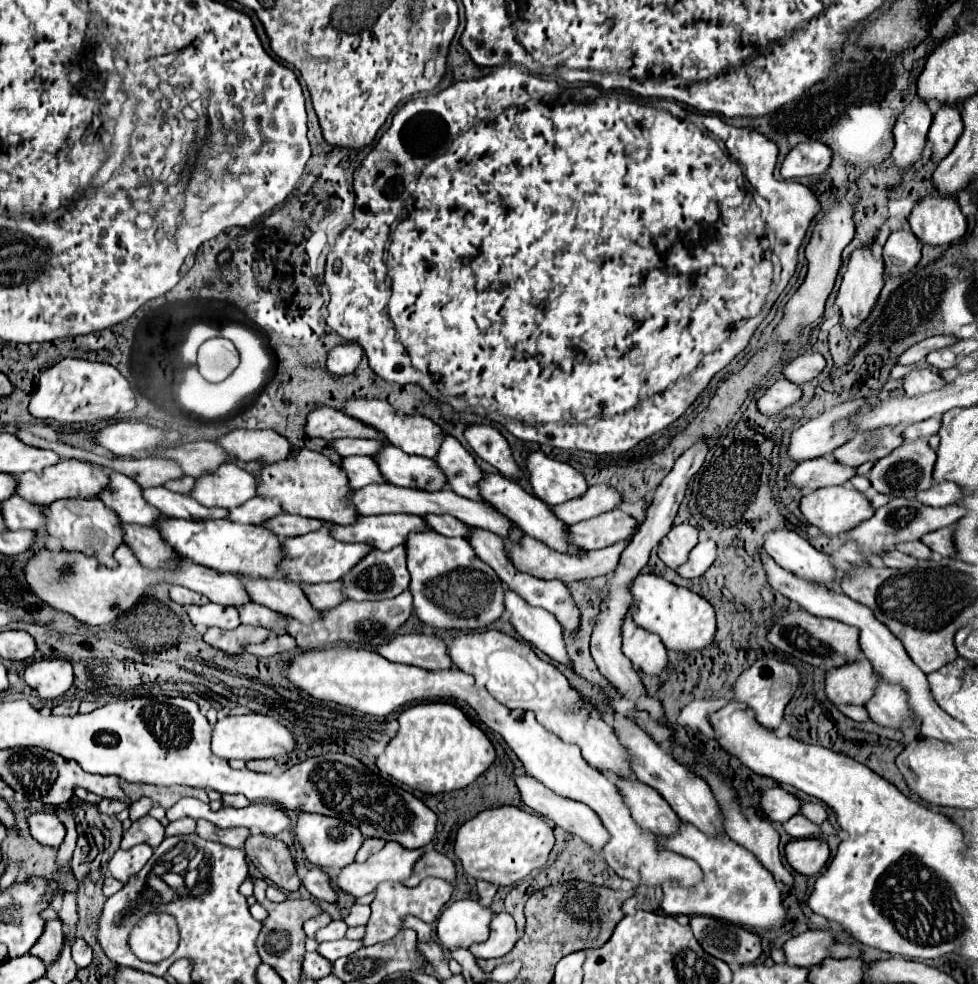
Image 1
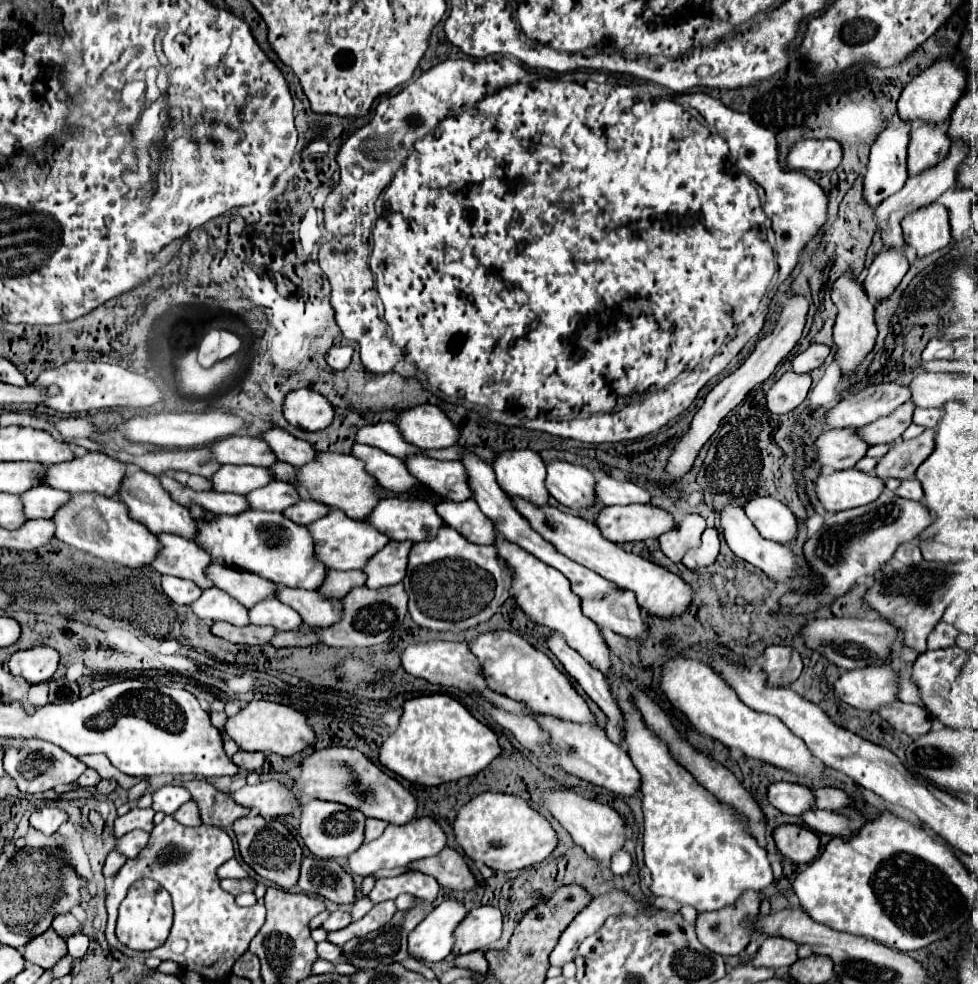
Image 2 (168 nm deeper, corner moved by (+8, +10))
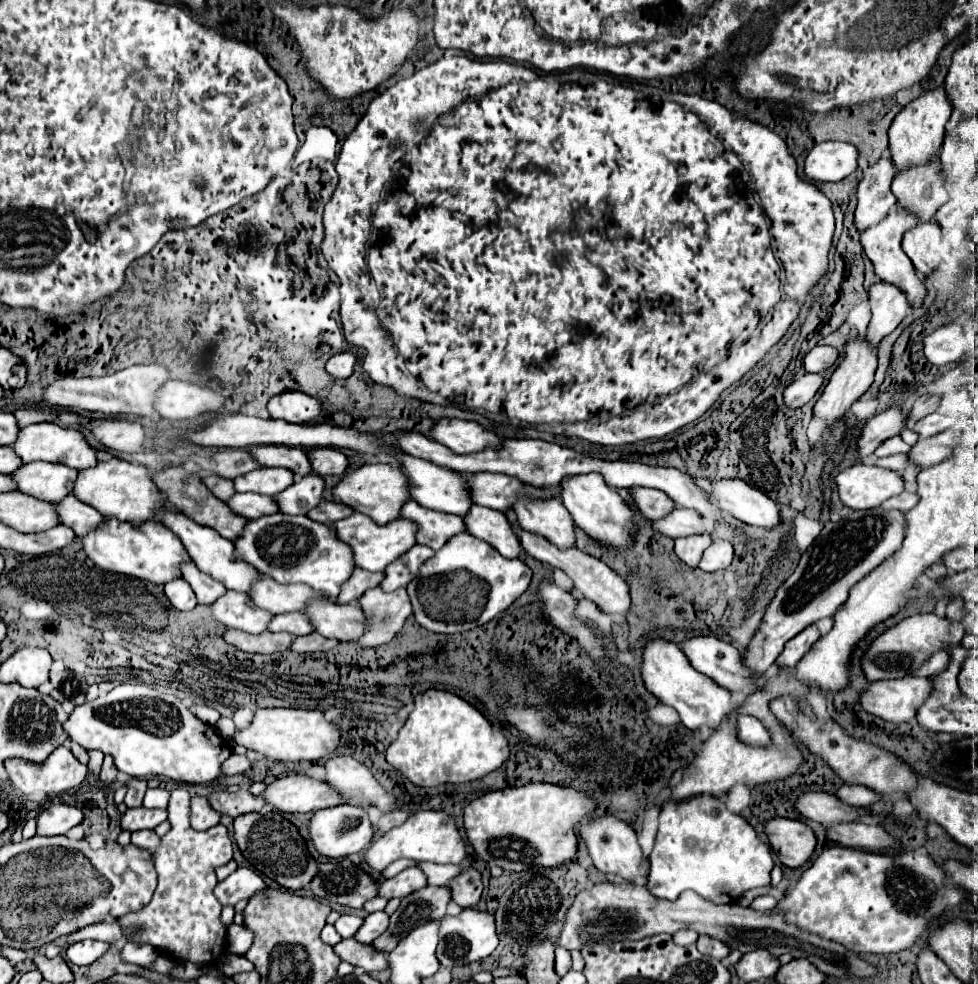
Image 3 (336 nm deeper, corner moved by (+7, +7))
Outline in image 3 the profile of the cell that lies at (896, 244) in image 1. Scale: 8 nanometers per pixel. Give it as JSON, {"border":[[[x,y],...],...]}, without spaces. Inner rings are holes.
{"border":[[[877,280],[869,288],[869,306],[873,312],[873,318],[867,328],[867,340],[869,344],[877,346],[883,336],[893,332],[899,322],[909,312],[909,302],[905,298],[905,292],[897,288],[895,284],[885,284],[883,280]]]}

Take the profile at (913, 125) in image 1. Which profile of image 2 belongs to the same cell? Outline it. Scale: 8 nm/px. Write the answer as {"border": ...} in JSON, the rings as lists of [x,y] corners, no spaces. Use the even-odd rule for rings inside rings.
{"border":[[[898,117],[892,119],[892,125],[882,131],[882,135],[876,139],[876,143],[870,149],[870,161],[864,173],[864,201],[868,207],[878,207],[884,199],[894,195],[900,187],[904,187],[906,175],[906,149],[908,149],[908,137],[910,137],[910,125],[906,121],[900,121]]]}

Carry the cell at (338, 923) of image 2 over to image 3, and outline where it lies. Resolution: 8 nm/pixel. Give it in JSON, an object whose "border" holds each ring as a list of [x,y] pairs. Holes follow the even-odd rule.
{"border":[[[339,916],[339,920],[335,922],[335,928],[343,938],[351,938],[361,928],[361,924],[363,924],[363,918],[359,916]]]}

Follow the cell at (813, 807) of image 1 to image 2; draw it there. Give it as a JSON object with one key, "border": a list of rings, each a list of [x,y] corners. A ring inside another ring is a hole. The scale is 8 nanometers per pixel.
{"border":[[[820,787],[816,789],[816,805],[818,809],[828,809],[828,811],[836,811],[842,807],[850,805],[850,795],[838,787]]]}

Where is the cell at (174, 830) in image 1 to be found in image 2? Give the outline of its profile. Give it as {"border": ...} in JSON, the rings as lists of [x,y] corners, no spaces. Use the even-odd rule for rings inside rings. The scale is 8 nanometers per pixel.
{"border":[[[190,799],[188,803],[184,803],[184,805],[174,813],[174,817],[176,817],[180,823],[188,825],[188,827],[198,827],[198,825],[202,823],[200,811],[198,811],[198,805],[196,805],[194,799]]]}

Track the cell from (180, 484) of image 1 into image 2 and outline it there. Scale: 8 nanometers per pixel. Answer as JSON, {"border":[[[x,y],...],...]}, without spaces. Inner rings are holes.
{"border":[[[178,471],[174,475],[176,481],[180,481],[182,485],[194,489],[194,491],[210,491],[212,489],[212,481],[210,479],[204,479],[202,475],[192,475],[192,473],[184,473],[184,471]]]}

